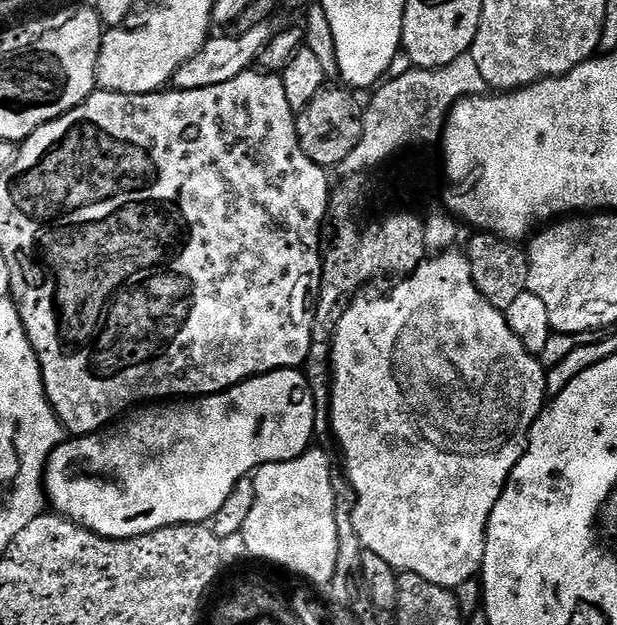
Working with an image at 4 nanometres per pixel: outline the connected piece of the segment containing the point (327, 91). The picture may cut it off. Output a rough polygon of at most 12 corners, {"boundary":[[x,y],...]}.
{"boundary":[[324,86],[295,118],[301,150],[328,170],[361,142],[361,104]]}

